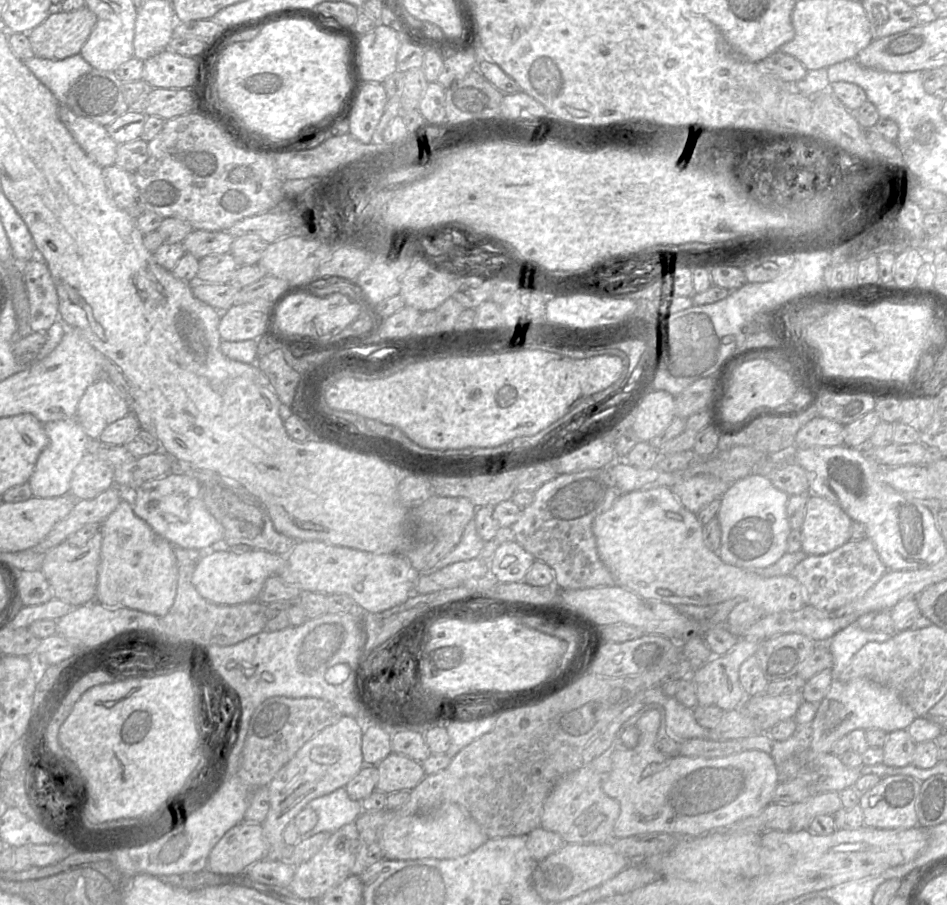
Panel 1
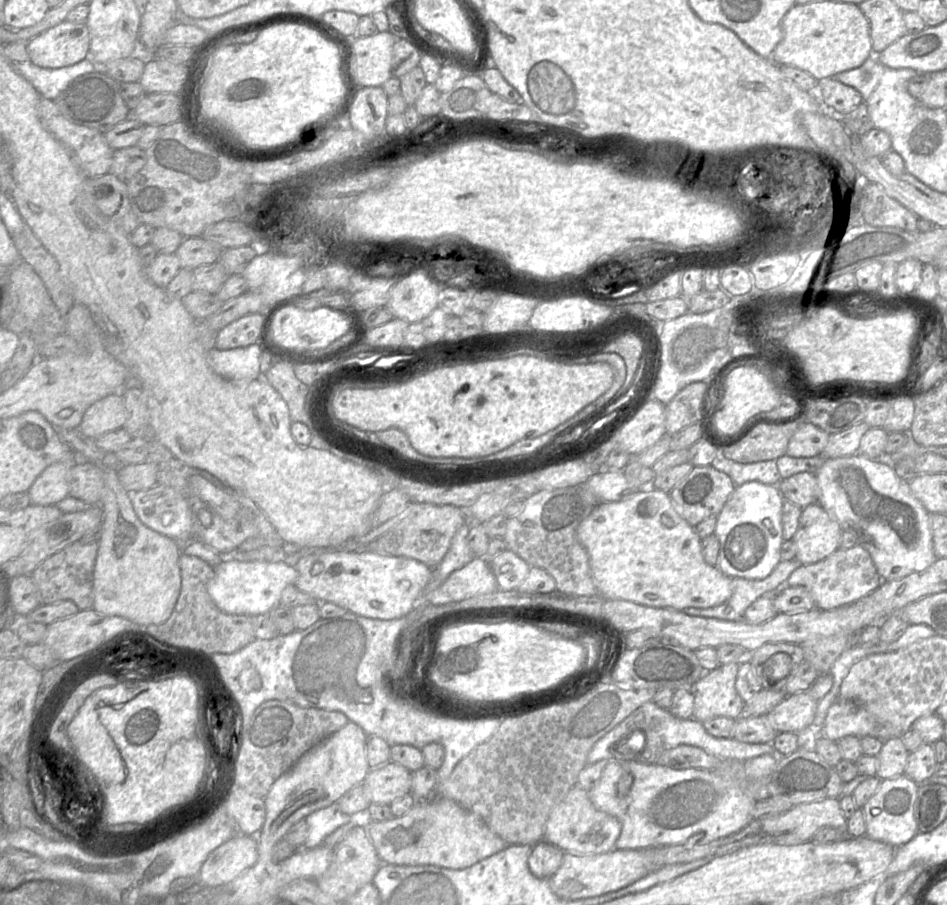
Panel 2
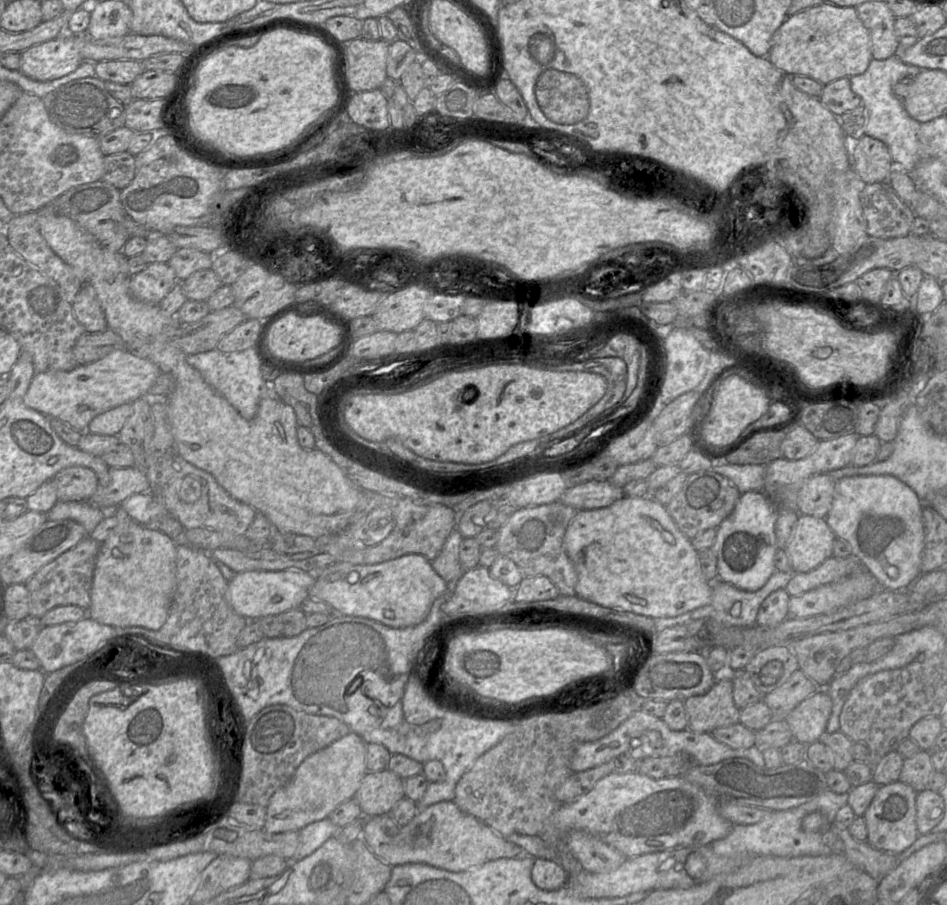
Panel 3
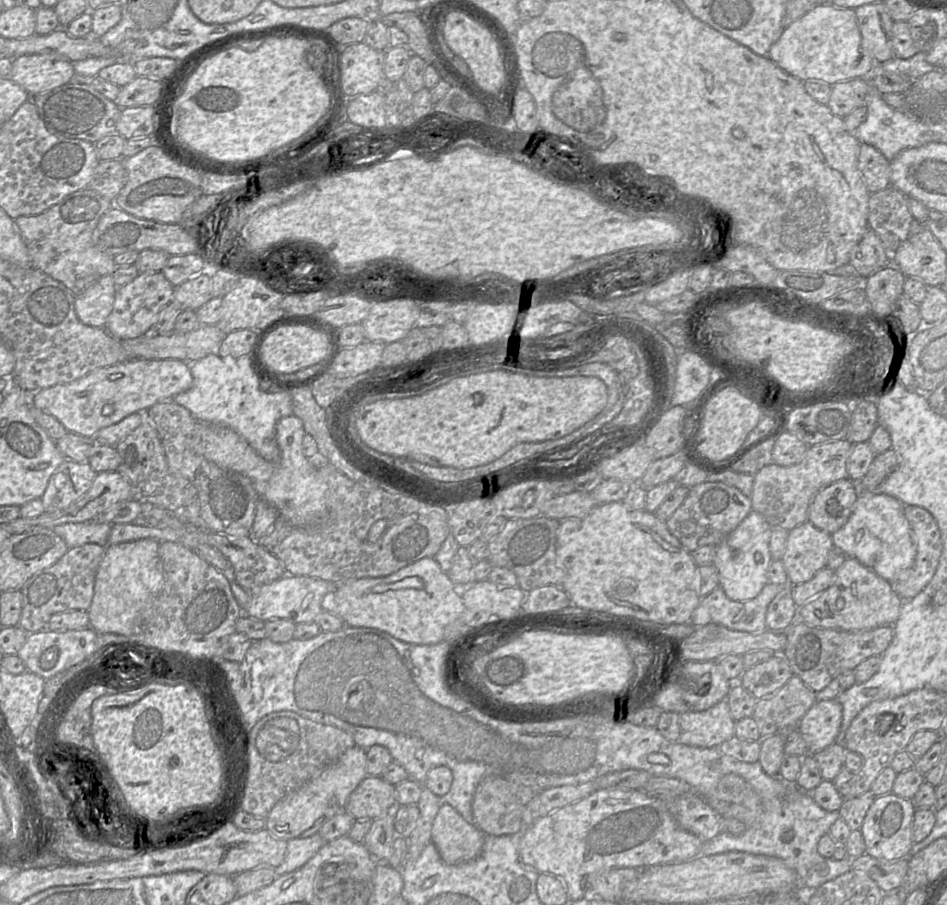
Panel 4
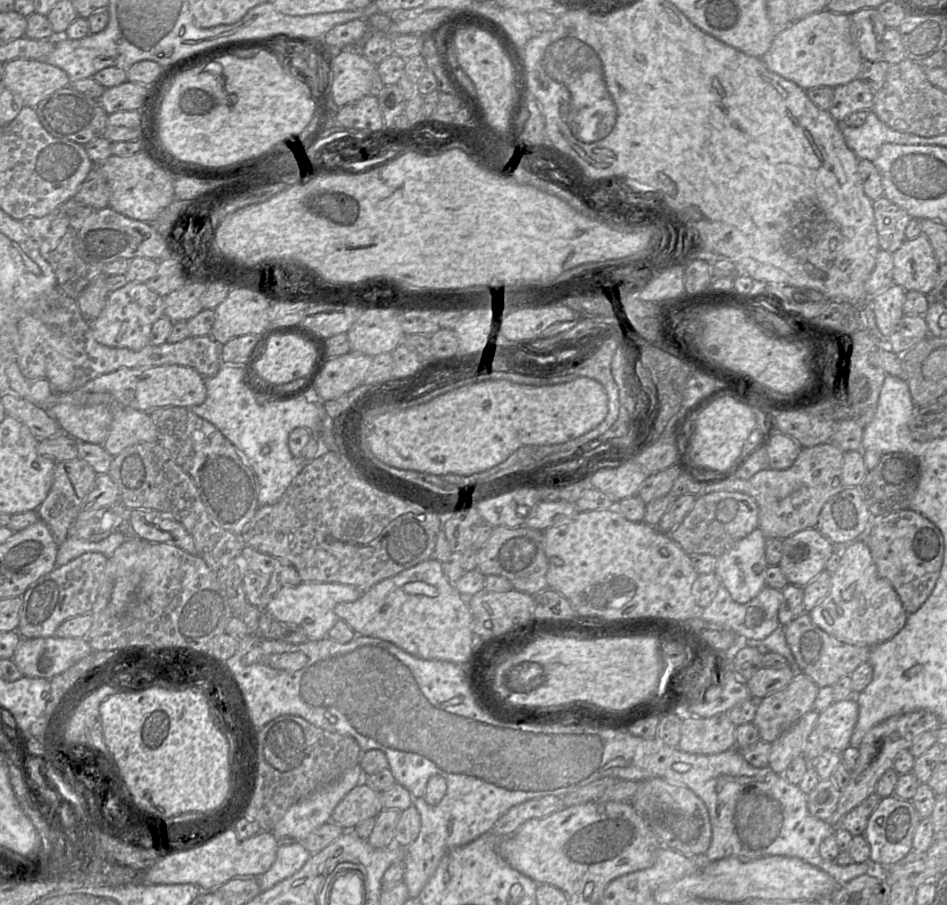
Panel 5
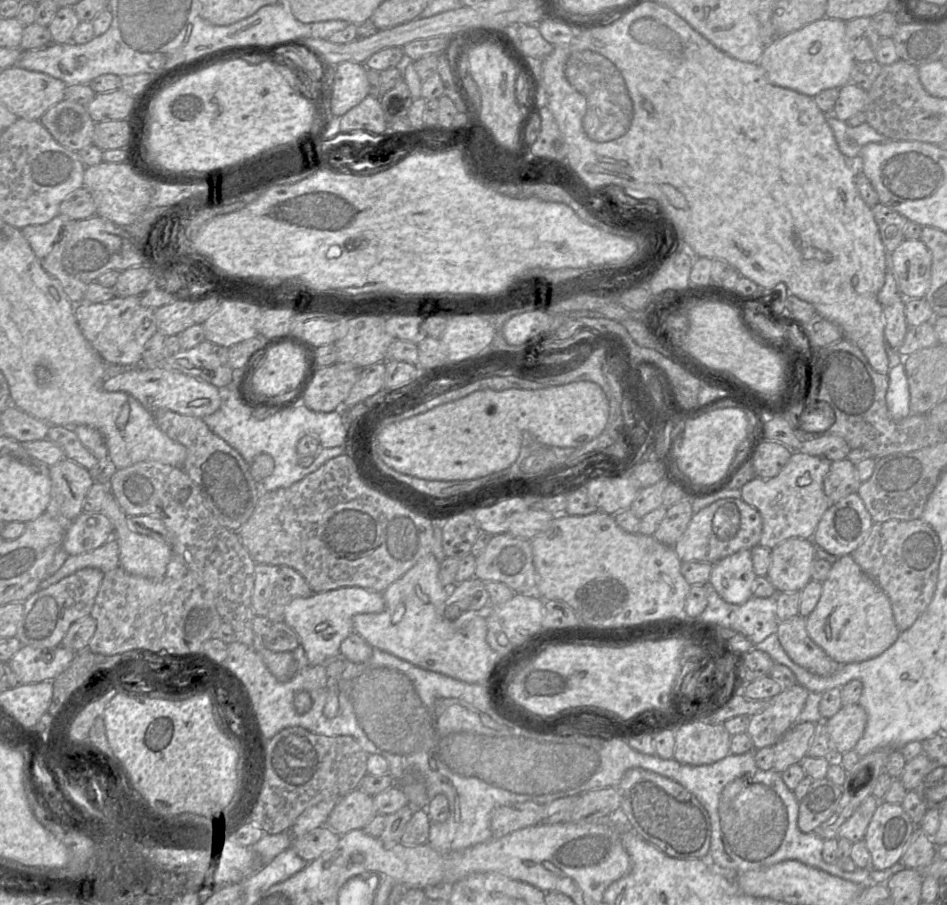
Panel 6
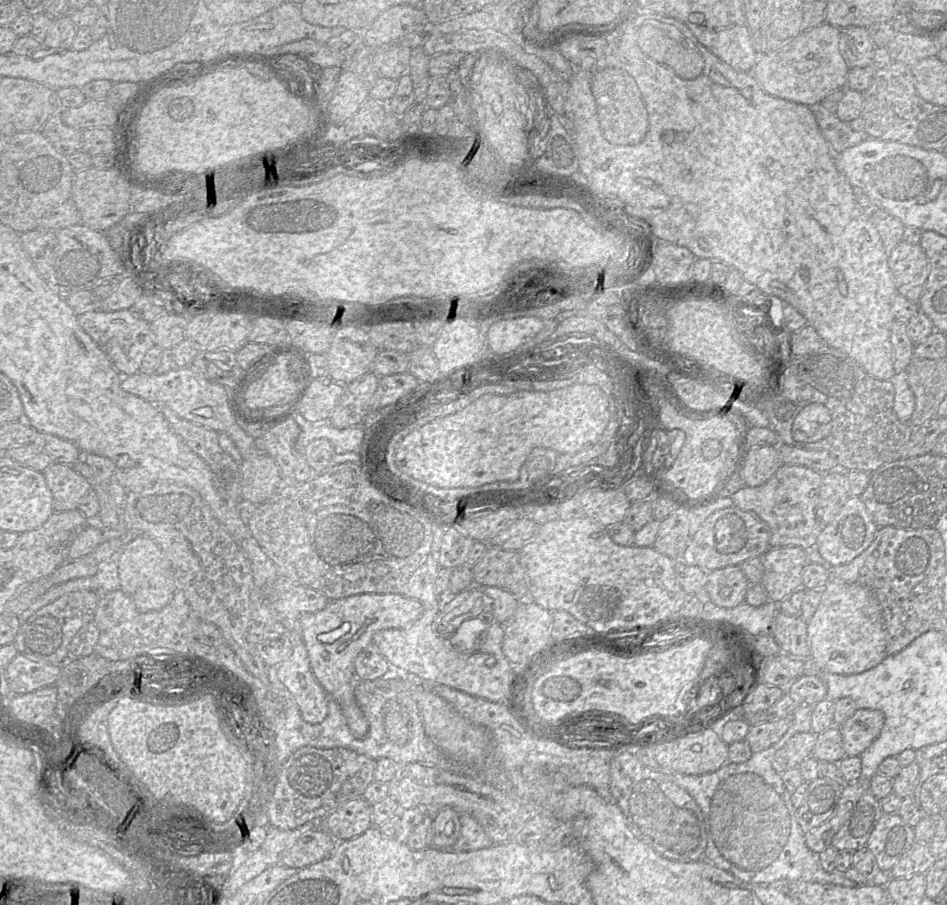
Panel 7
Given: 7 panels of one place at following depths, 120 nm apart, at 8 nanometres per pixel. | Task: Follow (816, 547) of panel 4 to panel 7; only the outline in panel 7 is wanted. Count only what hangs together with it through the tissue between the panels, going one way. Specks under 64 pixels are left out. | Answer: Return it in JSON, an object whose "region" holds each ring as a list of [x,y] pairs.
{"region":[[[799,546],[769,548],[763,555],[761,585],[768,600],[780,603],[802,588],[802,573],[808,564],[808,553]]]}

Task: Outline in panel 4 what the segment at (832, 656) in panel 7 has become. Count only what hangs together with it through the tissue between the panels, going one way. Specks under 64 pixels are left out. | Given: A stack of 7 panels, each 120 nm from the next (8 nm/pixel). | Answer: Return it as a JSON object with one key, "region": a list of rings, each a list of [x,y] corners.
{"region":[[[847,557],[835,572],[833,583],[805,605],[798,608],[798,620],[810,627],[843,631],[861,631],[893,626],[901,613],[902,599],[891,584],[856,558]]]}

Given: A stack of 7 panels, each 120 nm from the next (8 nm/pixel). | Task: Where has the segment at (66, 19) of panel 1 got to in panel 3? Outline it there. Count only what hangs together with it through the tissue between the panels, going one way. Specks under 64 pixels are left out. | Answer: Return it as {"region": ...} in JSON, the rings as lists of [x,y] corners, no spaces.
{"region":[[[64,32],[23,51],[20,71],[33,80],[44,82],[75,71],[83,61],[72,35]]]}

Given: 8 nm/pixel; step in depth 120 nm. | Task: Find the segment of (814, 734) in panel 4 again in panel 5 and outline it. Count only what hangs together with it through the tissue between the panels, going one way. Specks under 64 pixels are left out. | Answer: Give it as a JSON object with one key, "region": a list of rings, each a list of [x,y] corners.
{"region":[[[854,699],[833,702],[818,715],[815,729],[821,745],[842,753],[850,746],[858,718],[859,706]]]}

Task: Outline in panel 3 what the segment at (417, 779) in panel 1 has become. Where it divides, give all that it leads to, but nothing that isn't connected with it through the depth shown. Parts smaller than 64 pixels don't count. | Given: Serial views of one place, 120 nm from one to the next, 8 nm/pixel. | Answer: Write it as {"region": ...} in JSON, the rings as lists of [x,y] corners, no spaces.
{"region":[[[385,769],[365,774],[354,799],[363,817],[381,817],[405,797],[404,779]]]}

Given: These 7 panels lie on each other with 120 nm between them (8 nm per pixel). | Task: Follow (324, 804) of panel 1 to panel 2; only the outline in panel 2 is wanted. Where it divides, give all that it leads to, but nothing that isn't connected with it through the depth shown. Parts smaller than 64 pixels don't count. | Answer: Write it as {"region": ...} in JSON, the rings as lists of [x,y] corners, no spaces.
{"region":[[[337,803],[319,809],[305,818],[309,835],[304,843],[304,849],[313,849],[323,844],[325,838],[340,826],[356,822],[357,819],[343,813]]]}

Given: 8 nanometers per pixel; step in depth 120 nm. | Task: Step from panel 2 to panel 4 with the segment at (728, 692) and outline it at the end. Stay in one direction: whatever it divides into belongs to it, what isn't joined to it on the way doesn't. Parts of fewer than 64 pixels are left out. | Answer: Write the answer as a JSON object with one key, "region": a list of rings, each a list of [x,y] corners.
{"region":[[[727,698],[707,710],[680,714],[679,724],[680,739],[678,742],[688,746],[716,748],[721,743],[735,736],[736,721],[731,716]]]}

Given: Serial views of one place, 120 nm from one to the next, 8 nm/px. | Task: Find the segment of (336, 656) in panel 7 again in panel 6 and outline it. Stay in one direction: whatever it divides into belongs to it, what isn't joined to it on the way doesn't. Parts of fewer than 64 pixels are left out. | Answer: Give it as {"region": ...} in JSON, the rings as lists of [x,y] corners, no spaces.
{"region":[[[342,587],[313,593],[306,598],[295,598],[285,607],[283,621],[297,634],[307,663],[317,665],[340,654],[341,643],[354,632],[353,616],[364,613],[381,613],[385,609],[382,593],[361,587]]]}

